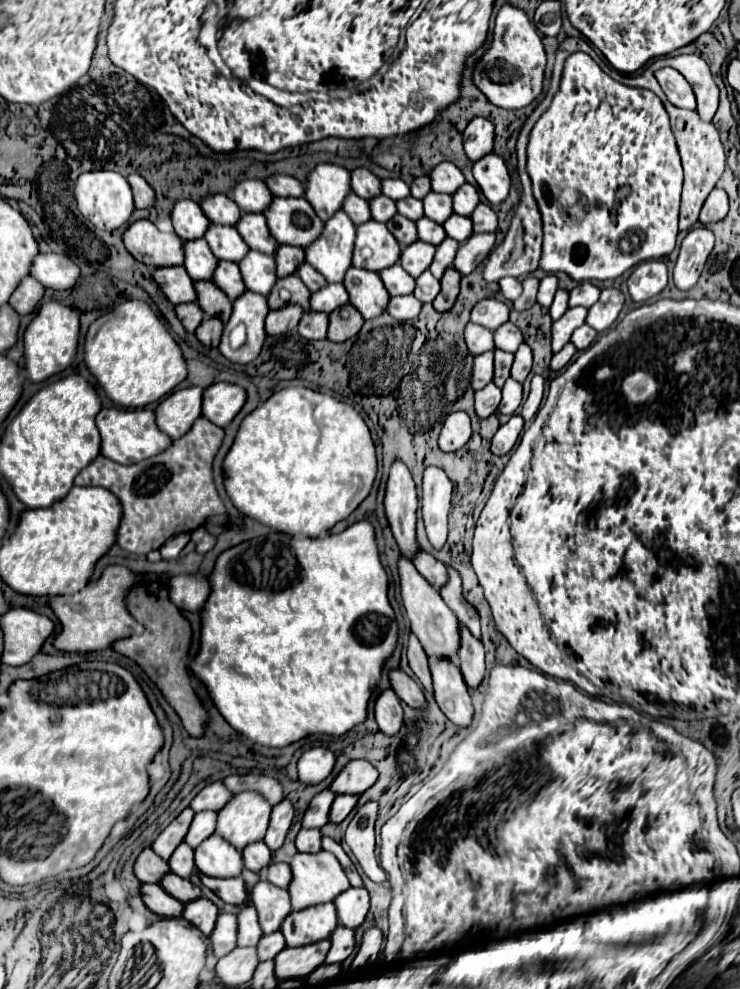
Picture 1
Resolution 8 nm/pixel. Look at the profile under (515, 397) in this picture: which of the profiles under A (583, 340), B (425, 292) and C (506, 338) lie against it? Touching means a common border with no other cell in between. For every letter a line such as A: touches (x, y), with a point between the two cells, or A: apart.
A: apart
B: apart
C: apart

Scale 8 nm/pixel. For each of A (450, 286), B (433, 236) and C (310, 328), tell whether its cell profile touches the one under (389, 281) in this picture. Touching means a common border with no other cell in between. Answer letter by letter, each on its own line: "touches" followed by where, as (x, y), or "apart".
A: apart
B: apart
C: apart

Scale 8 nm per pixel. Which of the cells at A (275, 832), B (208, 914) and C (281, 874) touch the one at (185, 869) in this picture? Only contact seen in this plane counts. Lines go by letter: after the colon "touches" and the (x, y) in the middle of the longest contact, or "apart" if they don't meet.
A: apart
B: apart
C: apart

